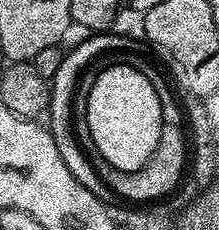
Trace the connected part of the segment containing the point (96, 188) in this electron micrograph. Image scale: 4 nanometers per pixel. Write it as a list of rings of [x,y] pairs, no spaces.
[[[94,33],[83,43],[75,45],[71,51],[67,50],[63,54],[60,61],[60,69],[56,69],[53,80],[50,83],[50,105],[48,108],[48,116],[50,115],[50,123],[48,122],[48,130],[50,136],[56,141],[56,149],[60,149],[60,161],[64,161],[64,165],[68,165],[72,177],[76,177],[76,181],[80,181],[80,185],[84,185],[84,189],[88,189],[88,193],[92,193],[92,197],[96,197],[100,202],[107,205],[114,205],[119,202],[116,192],[109,187],[105,178],[100,173],[96,173],[96,169],[90,164],[90,156],[85,155],[80,149],[80,145],[74,136],[75,124],[70,124],[70,102],[74,99],[74,86],[78,83],[78,74],[93,61],[97,55],[102,55],[105,51],[122,51],[126,47],[126,39],[122,35],[110,35],[111,33]]]

